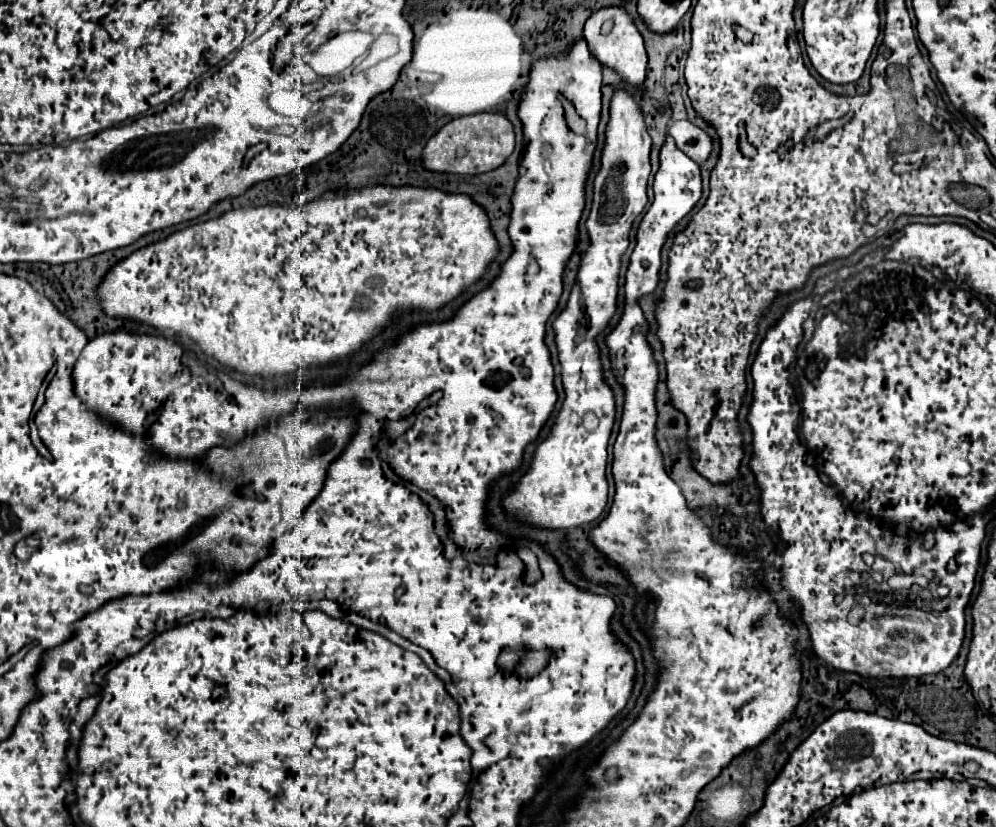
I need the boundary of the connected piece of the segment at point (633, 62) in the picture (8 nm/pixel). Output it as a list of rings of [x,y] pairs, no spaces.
[[[606,7],[594,13],[586,25],[584,25],[584,39],[592,51],[592,55],[600,61],[600,65],[616,71],[620,79],[634,87],[636,91],[642,91],[646,81],[646,51],[642,35],[638,33],[634,21],[622,7]]]

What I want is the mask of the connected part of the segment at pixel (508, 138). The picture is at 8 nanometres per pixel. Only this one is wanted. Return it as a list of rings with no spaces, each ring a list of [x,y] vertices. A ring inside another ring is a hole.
[[[502,113],[464,115],[446,123],[424,147],[424,167],[440,173],[464,173],[476,175],[500,167],[514,151],[514,125]]]

